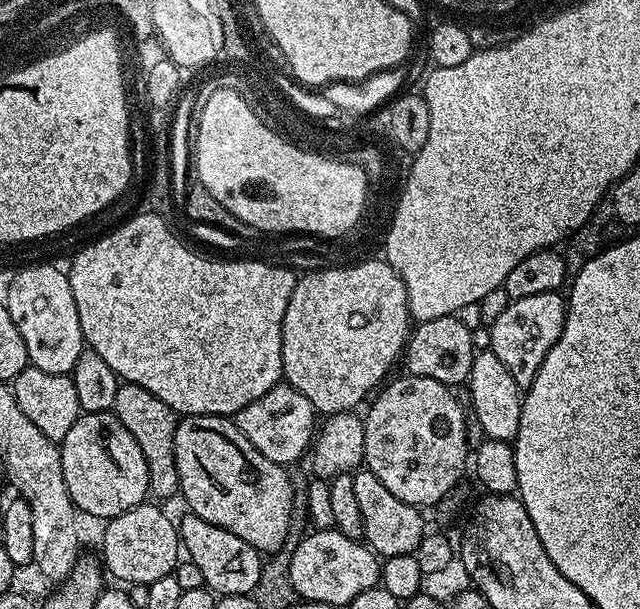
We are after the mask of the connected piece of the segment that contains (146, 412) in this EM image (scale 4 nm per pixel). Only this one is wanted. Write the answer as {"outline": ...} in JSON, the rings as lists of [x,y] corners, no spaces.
{"outline":[[[123,382],[117,388],[114,414],[129,428],[129,436],[137,440],[137,448],[141,448],[141,456],[145,456],[145,464],[149,468],[148,491],[159,498],[176,497],[179,494],[179,477],[177,476],[177,460],[175,459],[175,428],[177,415],[165,400],[157,400],[153,392],[145,392],[132,382]]]}

